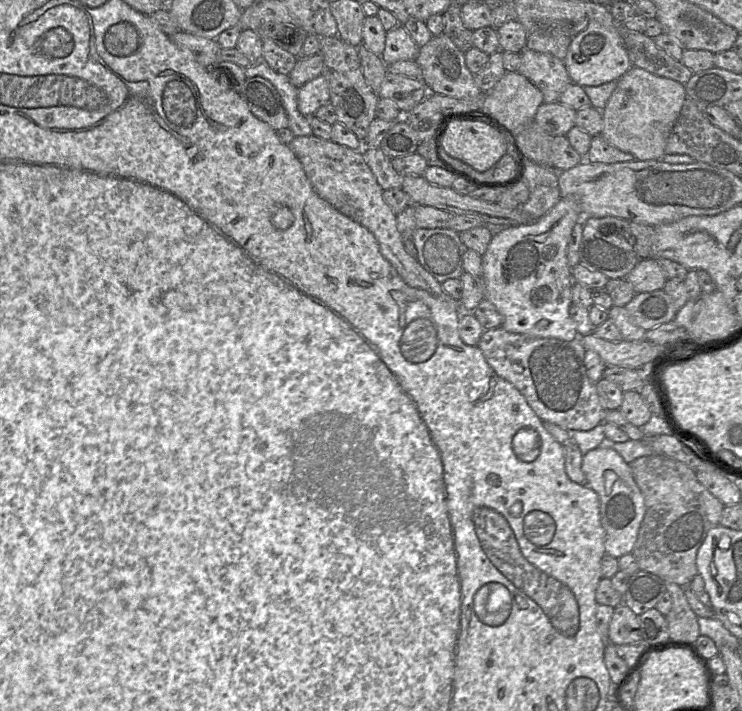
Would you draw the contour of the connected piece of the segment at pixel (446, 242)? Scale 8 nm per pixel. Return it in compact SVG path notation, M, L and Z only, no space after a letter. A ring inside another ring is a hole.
M416 228L412 234L417 261L440 283L461 278L463 258L468 249L460 233L450 228Z

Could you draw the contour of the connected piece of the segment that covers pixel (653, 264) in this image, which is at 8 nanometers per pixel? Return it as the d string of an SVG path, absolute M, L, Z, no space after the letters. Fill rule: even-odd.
M640 259L625 277L637 293L653 292L663 289L667 277L657 259Z

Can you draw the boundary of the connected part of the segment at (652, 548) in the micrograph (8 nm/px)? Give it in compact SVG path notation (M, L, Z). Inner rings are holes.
M650 455L639 457L629 465L645 502L645 515L632 554L640 570L653 573L665 582L688 586L698 574L696 565L698 550L709 530L720 525L725 505L698 481L696 472L678 460L664 455Z

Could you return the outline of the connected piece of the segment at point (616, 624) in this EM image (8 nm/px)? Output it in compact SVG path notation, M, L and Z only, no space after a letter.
M623 602L614 608L609 623L607 644L625 645L642 640L639 616Z

